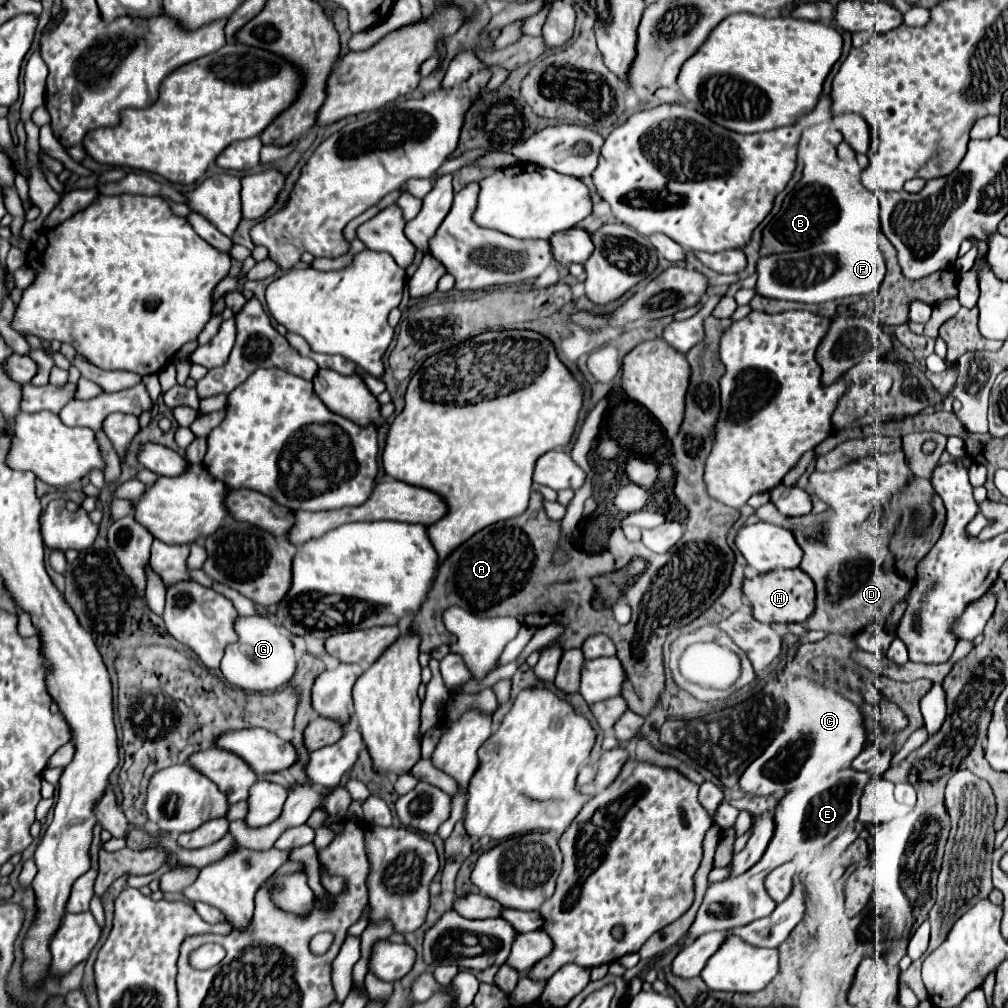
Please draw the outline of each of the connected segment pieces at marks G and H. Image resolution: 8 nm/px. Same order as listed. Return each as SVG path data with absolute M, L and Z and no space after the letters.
M238 616L234 622L238 640L226 646L220 670L232 686L248 692L270 692L290 682L296 670L296 654L286 632L266 616Z
M800 568L772 570L758 578L744 580L742 590L752 604L754 618L764 624L776 624L776 622L782 622L782 624L800 622L802 624L814 614L816 588L814 588L814 582L808 578L808 574L804 574Z

